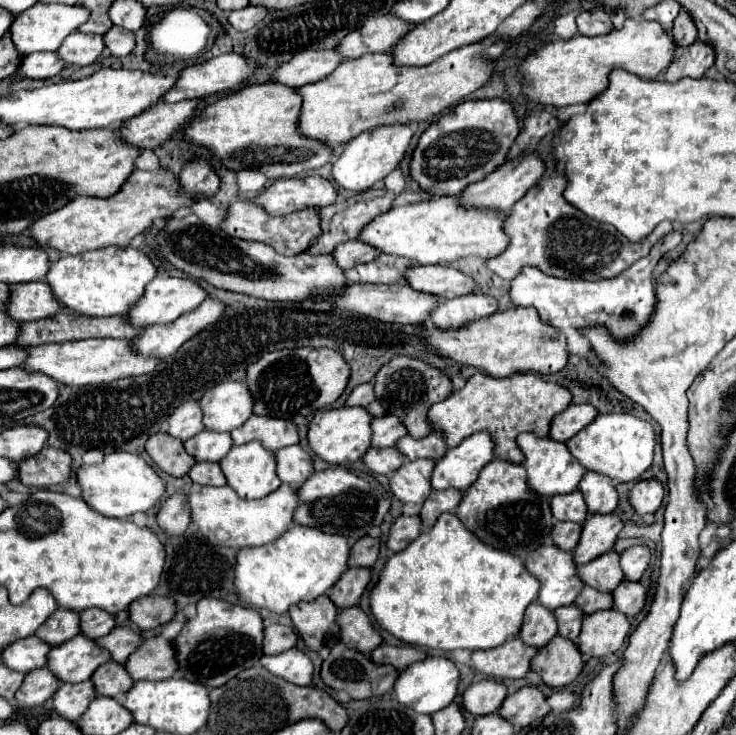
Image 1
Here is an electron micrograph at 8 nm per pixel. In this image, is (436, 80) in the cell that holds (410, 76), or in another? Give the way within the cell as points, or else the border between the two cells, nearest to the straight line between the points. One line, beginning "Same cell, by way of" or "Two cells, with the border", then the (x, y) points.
Same cell, by way of (423, 78)

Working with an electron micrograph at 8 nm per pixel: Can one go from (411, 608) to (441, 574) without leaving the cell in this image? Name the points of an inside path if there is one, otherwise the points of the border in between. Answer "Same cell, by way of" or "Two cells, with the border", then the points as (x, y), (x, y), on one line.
Same cell, by way of (411, 607), (417, 603)

